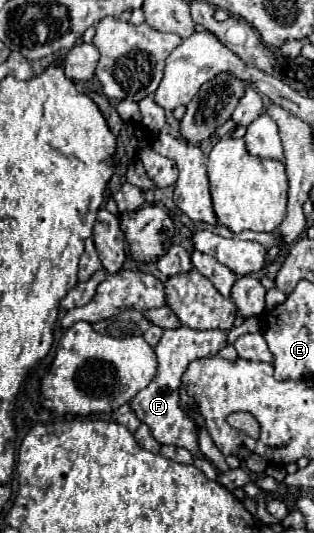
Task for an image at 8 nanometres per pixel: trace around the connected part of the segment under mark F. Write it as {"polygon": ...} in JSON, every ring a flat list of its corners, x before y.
{"polygon":[[177,327,177,329,165,329,161,341,157,343,157,375,155,379,141,389,131,401,133,413,151,429,151,435,161,443,161,445,175,445,191,451,193,455,199,451,197,443,197,425,195,421,181,409,181,399,179,399,179,389,183,385,183,373,187,365,195,359,203,357,215,357,227,341,227,333,221,329,209,329,209,331,195,331,191,327]]}

